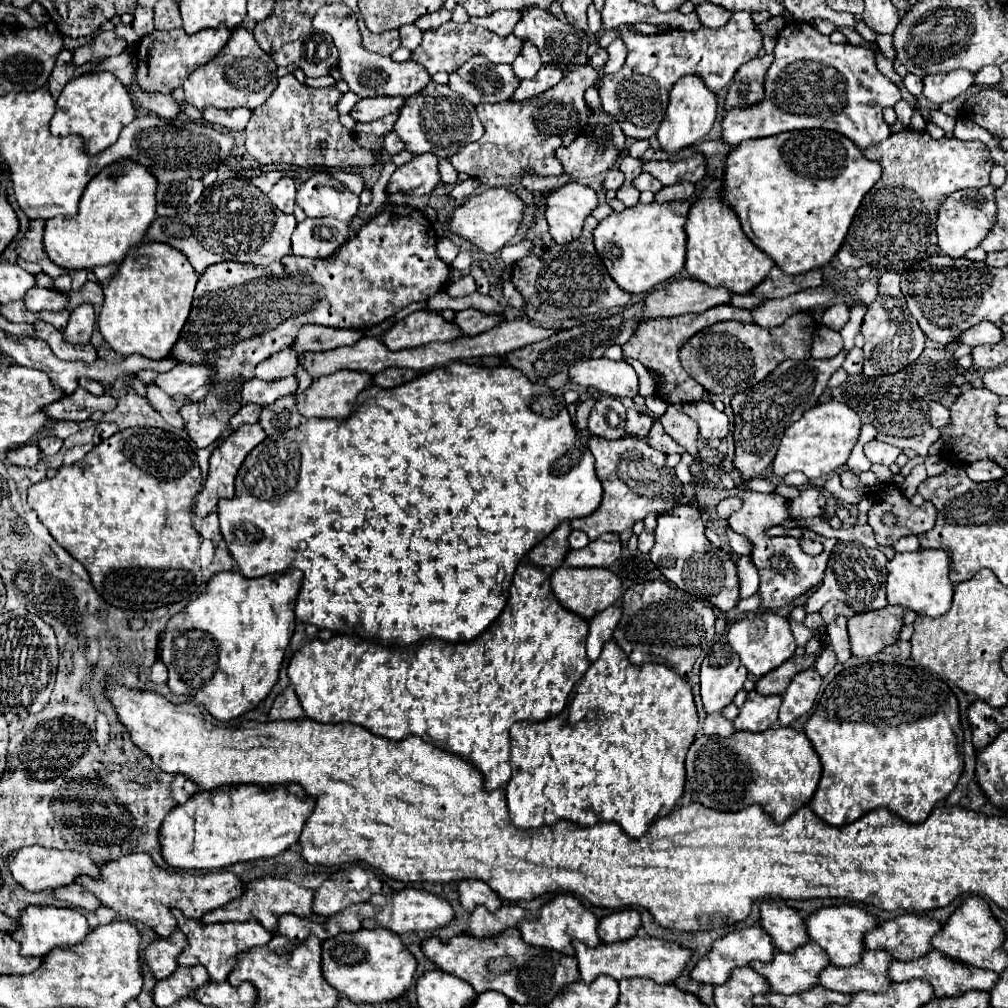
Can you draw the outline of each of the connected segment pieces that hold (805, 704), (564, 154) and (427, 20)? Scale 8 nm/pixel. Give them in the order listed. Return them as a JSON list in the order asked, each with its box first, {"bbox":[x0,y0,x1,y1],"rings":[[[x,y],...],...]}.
[{"bbox":[779,668,821,726],"rings":[[[815,668],[803,670],[793,676],[791,684],[783,694],[783,704],[779,710],[781,726],[789,726],[795,718],[807,714],[815,702],[815,696],[821,686],[821,676]]]},{"bbox":[555,112,627,182],"rings":[[[599,112],[599,114],[591,114],[589,128],[585,128],[585,132],[581,136],[577,136],[577,140],[573,144],[561,146],[555,152],[555,156],[563,164],[565,172],[573,176],[573,182],[581,182],[585,178],[607,172],[615,164],[615,160],[623,154],[625,146],[627,146],[627,138],[621,132],[621,126],[617,124],[617,120],[605,112]]]},{"bbox":[415,8,451,32],"rings":[[[441,8],[441,10],[433,12],[433,14],[425,14],[425,16],[417,18],[415,26],[425,32],[425,30],[435,30],[437,26],[441,26],[441,24],[445,24],[449,20],[451,20],[451,12],[447,12],[445,8]]]}]

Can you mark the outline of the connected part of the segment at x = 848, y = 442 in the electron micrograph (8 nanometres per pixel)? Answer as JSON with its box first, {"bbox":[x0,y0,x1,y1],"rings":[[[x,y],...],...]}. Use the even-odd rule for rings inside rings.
{"bbox":[773,402,861,480],"rings":[[[825,402],[809,408],[801,420],[793,422],[785,432],[781,446],[773,460],[773,474],[783,478],[789,472],[803,472],[809,480],[819,480],[831,476],[839,466],[843,466],[859,438],[861,420],[855,410],[841,402]]]}

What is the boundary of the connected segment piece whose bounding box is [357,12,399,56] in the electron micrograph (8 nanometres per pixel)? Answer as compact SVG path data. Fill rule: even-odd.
M357 12L357 20L359 20L359 32L361 32L361 40L363 46L369 52L377 52L381 56L389 56L395 48L399 48L399 32L397 36L375 36L365 28L365 22L361 18L361 12Z

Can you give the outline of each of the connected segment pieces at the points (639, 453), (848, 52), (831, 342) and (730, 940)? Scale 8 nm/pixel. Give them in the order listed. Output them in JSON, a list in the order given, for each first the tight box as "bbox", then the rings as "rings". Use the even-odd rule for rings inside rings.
[{"bbox":[571,436,683,540],"rings":[[[589,436],[589,450],[595,456],[595,470],[597,478],[603,484],[603,500],[601,506],[585,516],[571,520],[571,528],[583,530],[589,540],[597,540],[603,532],[617,532],[621,534],[627,528],[633,528],[637,520],[643,520],[649,512],[667,512],[671,510],[677,500],[681,498],[683,484],[675,476],[673,468],[667,468],[665,454],[651,448],[645,440],[625,436],[619,440],[607,440]]]},{"bbox":[723,22,901,150],"rings":[[[787,22],[779,32],[773,64],[765,76],[765,100],[723,118],[723,140],[731,146],[743,140],[767,138],[781,132],[825,128],[847,136],[859,150],[883,142],[891,128],[883,120],[883,108],[901,100],[899,88],[877,70],[875,54],[863,46],[833,44],[829,36],[805,22]]]},{"bbox":[811,324,843,358],"rings":[[[823,324],[815,330],[811,344],[811,358],[833,358],[841,348],[843,348],[843,340],[839,332],[829,330]]]},{"bbox":[691,926,775,984],"rings":[[[749,926],[749,928],[741,928],[741,930],[733,930],[721,938],[717,938],[711,946],[711,950],[695,964],[691,978],[697,982],[705,982],[705,984],[723,984],[731,970],[737,966],[747,966],[753,960],[761,960],[761,962],[769,962],[775,954],[775,948],[771,944],[769,934],[761,928],[761,926]]]}]

